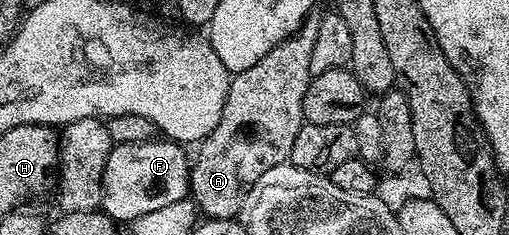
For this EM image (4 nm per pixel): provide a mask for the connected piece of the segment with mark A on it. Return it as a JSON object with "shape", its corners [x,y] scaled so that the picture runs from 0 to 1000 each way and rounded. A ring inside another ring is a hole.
{"shape":[[[629,72],[601,77],[568,162],[558,162],[517,255],[493,272],[450,336],[446,426],[430,528],[391,609],[387,672],[377,677],[371,804],[389,898],[405,932],[464,932],[485,817],[530,715],[568,689],[580,579],[601,532],[595,409],[603,409],[611,306],[611,217],[627,136]]]}

